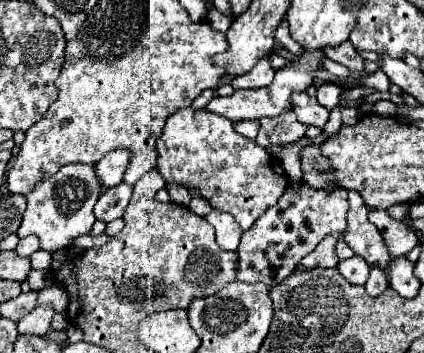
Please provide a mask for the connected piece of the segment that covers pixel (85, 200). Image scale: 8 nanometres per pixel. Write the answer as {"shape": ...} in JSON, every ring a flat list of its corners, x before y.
{"shape":[[69,163,63,165,53,177,39,181,35,189,27,195,27,211,23,215,21,227,17,231,19,238,37,235,41,241,41,249,55,253,59,249,67,249,75,237,89,235,91,225,95,223,93,205,105,187,97,181,93,165,85,163]]}

